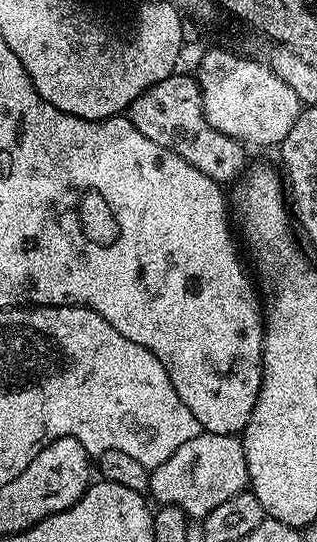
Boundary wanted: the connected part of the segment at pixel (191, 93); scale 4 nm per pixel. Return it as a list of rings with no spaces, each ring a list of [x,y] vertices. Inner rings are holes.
[[[176,71],[171,76],[161,79],[161,83],[149,87],[141,95],[137,95],[137,99],[133,99],[125,116],[131,120],[133,127],[137,127],[137,131],[141,131],[141,135],[145,135],[145,139],[153,139],[153,143],[173,151],[173,155],[181,155],[185,163],[197,167],[197,171],[201,171],[201,175],[209,175],[209,179],[220,183],[231,183],[248,168],[248,150],[243,142],[234,141],[229,135],[221,135],[221,131],[217,131],[211,126],[209,119],[205,119],[199,83],[192,74],[190,77],[187,73]]]

